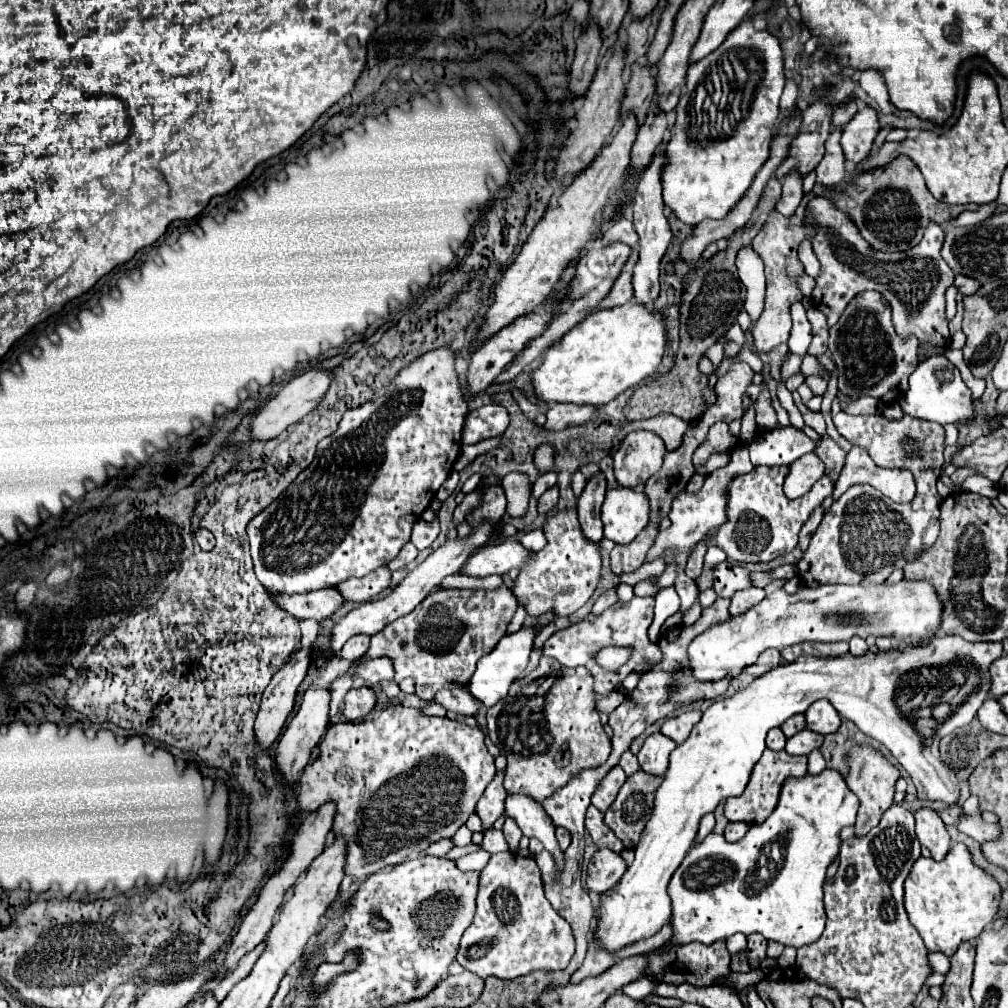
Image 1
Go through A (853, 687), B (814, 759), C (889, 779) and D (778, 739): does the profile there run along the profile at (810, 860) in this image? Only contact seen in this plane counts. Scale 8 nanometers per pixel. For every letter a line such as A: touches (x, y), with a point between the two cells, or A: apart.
A: touches (671, 878)
B: touches (816, 774)
C: touches (856, 796)
D: apart

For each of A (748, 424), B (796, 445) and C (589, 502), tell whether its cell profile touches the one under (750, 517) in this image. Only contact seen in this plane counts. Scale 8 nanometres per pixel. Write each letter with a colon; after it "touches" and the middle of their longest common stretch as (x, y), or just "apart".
A: apart
B: touches (771, 465)
C: apart

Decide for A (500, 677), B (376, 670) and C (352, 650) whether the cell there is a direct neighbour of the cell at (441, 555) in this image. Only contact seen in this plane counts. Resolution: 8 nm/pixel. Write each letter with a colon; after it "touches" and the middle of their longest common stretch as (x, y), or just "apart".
A: apart
B: apart
C: touches (352, 637)

